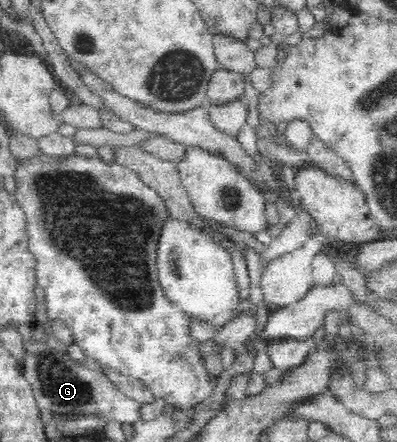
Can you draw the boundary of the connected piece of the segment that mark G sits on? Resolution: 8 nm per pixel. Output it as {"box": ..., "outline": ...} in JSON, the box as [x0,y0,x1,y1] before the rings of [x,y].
{"box":[23,339,143,424],"outline":[[[35,339],[33,342],[25,341],[25,344],[26,362],[23,373],[31,384],[39,408],[43,407],[69,418],[93,415],[105,422],[119,421],[122,424],[134,424],[143,420],[142,403],[127,397],[106,375],[88,369],[83,363],[74,362],[70,356],[62,356],[63,353],[57,353]]]}

